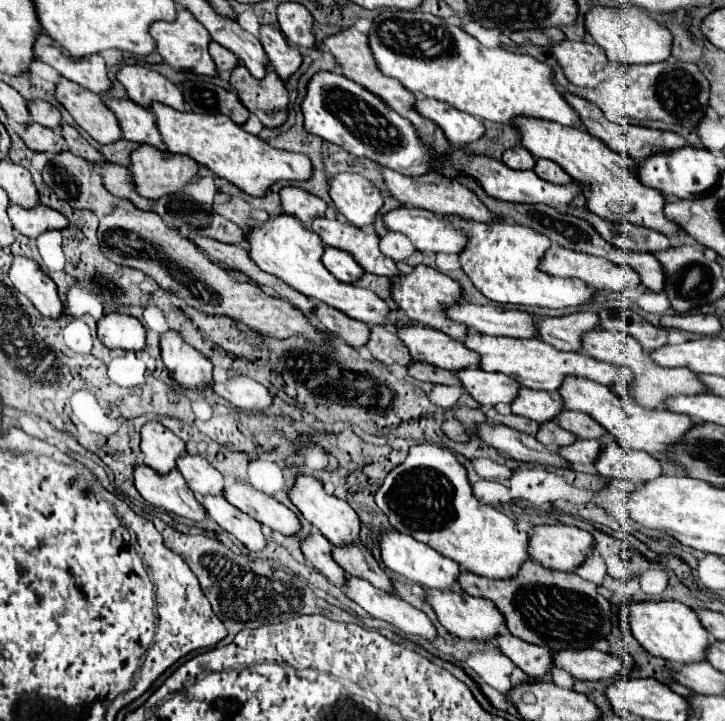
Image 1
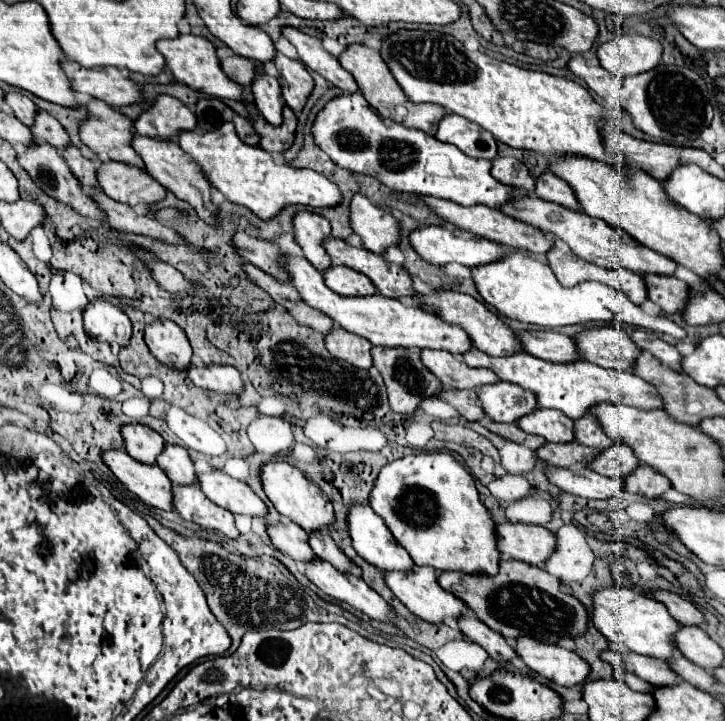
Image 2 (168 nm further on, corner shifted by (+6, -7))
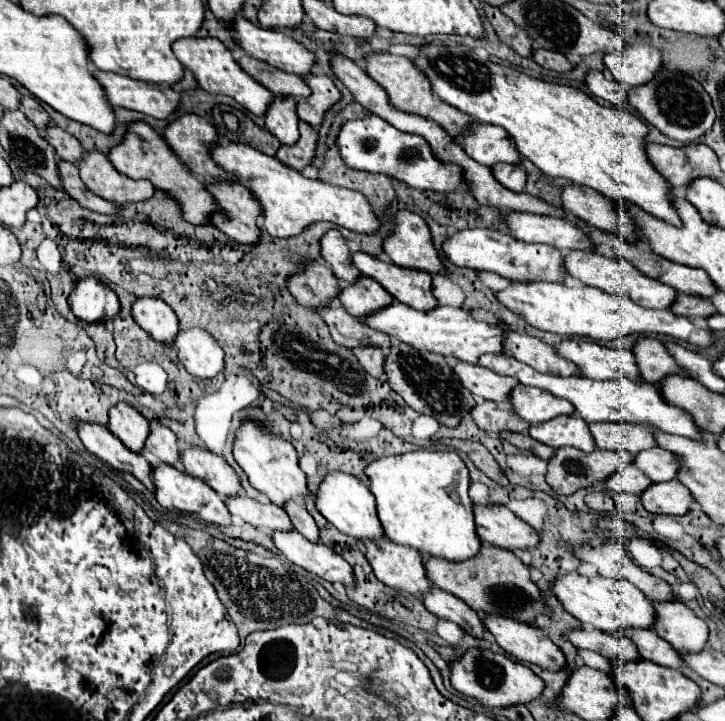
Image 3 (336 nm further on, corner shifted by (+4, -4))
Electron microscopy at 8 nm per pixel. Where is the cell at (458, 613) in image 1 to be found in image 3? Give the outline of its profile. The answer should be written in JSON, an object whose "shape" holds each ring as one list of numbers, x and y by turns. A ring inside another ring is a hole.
{"shape":[[387,537,361,543,365,545,365,557,381,583,403,589,415,597,423,597,431,589,419,551,405,545,395,545]]}

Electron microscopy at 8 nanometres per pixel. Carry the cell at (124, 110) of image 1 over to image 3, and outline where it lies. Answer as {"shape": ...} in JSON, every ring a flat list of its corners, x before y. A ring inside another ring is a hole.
{"shape":[[237,183,207,185,207,189,219,207,225,209,225,213,213,217,213,225,243,245,257,245,263,231,263,207,257,203,253,193]]}

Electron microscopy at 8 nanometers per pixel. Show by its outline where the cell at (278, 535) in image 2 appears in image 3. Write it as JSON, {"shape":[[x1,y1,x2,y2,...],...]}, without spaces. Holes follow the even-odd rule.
{"shape":[[235,495,235,497,227,497,225,505,227,505,231,515,239,515,241,519,245,519,251,525,265,527,269,531,275,531,275,529,289,531,289,529,293,529,291,519,283,511,283,507,277,507,275,503,255,501,247,495]]}

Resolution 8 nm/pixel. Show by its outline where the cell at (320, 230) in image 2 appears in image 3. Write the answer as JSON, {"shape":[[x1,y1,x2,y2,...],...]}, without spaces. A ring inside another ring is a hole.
{"shape":[[331,229,327,235,323,235,321,255,331,265,335,277,341,279,343,283,351,285,361,277,361,271,351,261,351,251,347,247,347,241,337,229]]}

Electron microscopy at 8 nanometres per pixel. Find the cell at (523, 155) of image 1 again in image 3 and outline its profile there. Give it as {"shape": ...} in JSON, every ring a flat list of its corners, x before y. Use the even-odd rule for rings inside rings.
{"shape":[[497,163,497,165,491,167,491,171,493,171,495,179,497,179,501,185,505,185,507,189,511,189,511,191,515,191,515,193,523,191,525,181,527,181,527,173,525,173,525,169,523,169,521,165]]}

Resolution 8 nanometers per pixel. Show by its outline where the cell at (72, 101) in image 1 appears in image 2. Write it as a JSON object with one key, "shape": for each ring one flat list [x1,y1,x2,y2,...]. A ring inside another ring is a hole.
{"shape":[[91,98,87,118,81,122,79,132,81,142,95,154,143,168,139,154,131,148,131,120,105,102]]}

